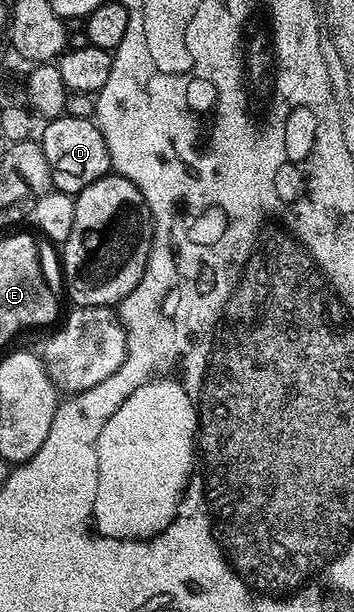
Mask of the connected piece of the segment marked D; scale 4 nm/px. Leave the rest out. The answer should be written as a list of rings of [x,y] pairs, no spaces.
[[[64,114],[50,119],[39,143],[47,160],[52,187],[58,192],[76,194],[91,186],[91,182],[110,175],[107,142],[103,142],[103,134],[92,119],[84,120]]]

